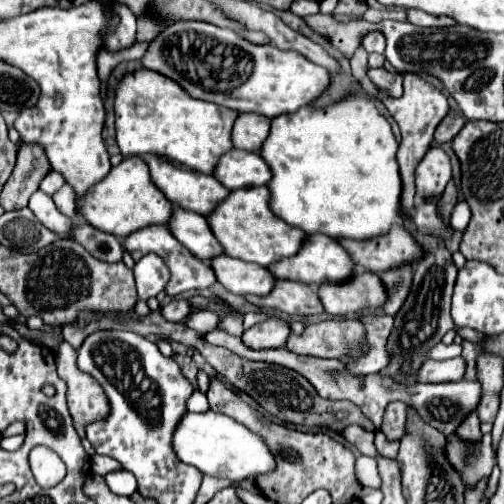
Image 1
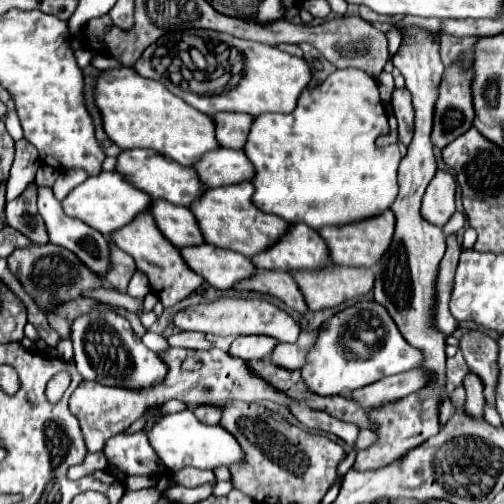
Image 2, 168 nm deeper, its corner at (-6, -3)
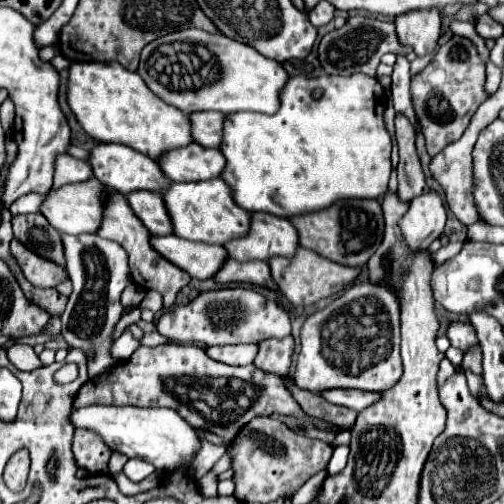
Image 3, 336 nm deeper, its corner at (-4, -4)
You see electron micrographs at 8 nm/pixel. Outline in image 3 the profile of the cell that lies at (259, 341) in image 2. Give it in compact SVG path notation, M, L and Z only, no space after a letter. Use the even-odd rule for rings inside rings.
M209 345L205 353L213 357L213 361L221 361L225 365L249 365L257 355L257 345Z

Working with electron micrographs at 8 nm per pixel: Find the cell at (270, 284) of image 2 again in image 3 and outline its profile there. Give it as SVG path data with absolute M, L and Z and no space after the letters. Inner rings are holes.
M229 257L225 265L215 273L213 277L215 283L253 283L253 285L263 285L269 289L277 289L275 281L269 275L269 265L267 261L247 261L239 263Z

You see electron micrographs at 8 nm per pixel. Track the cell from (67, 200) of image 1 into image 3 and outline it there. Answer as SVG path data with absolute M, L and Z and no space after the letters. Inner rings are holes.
M69 153L57 155L53 187L61 187L65 183L79 183L79 181L85 181L89 177L91 177L91 167L87 161L75 159Z

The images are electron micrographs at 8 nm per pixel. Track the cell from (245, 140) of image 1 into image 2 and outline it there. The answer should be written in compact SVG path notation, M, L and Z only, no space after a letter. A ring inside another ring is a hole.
M219 112L213 116L217 124L217 140L223 148L233 148L233 150L243 150L243 144L247 142L247 132L251 130L253 116L247 114L229 114L229 112Z

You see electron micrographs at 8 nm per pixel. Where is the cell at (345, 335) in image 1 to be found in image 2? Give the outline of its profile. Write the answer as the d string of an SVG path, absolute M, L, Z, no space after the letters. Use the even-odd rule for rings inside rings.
M303 330L297 342L277 344L269 360L275 366L287 368L287 370L303 368L303 364L307 364L307 352L311 352L311 348L315 346L315 336L319 336L319 330Z

